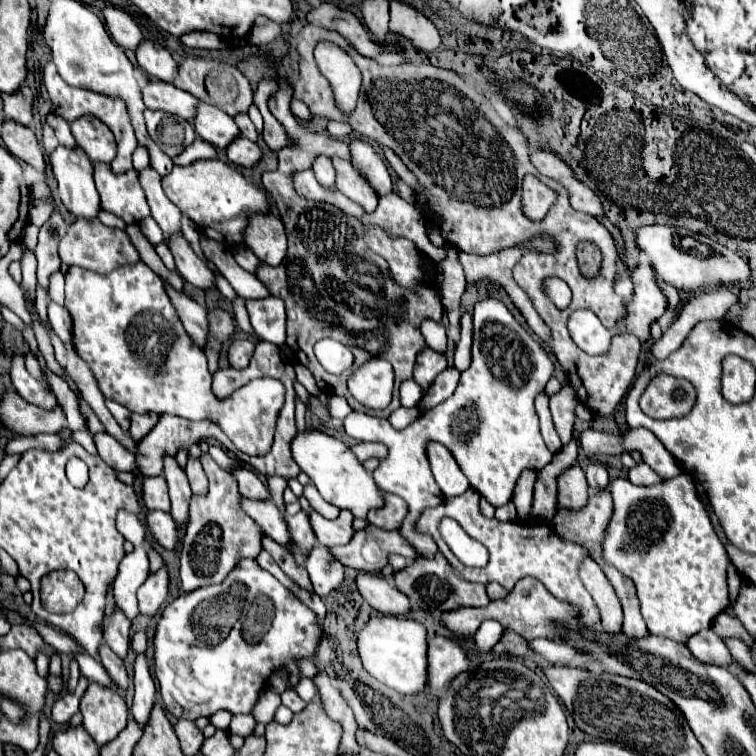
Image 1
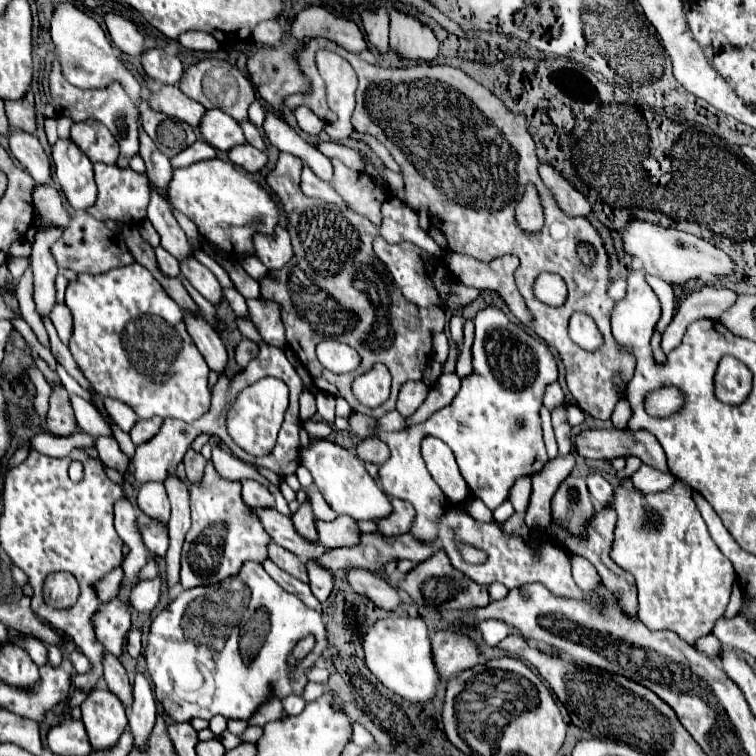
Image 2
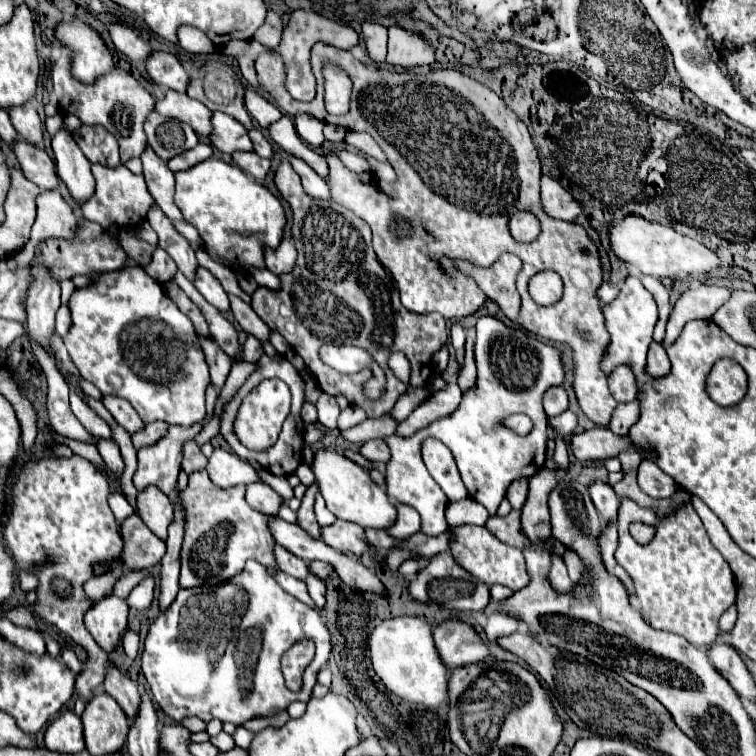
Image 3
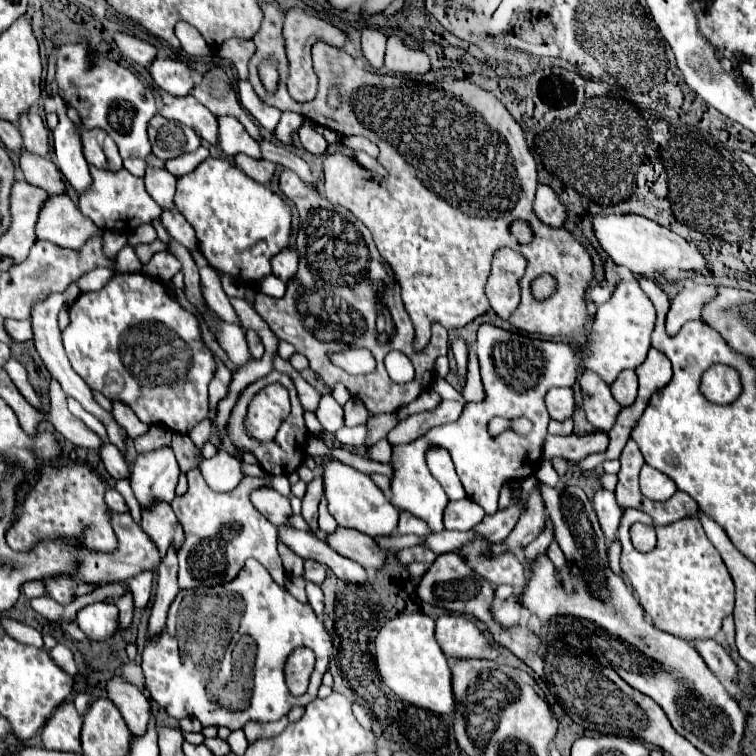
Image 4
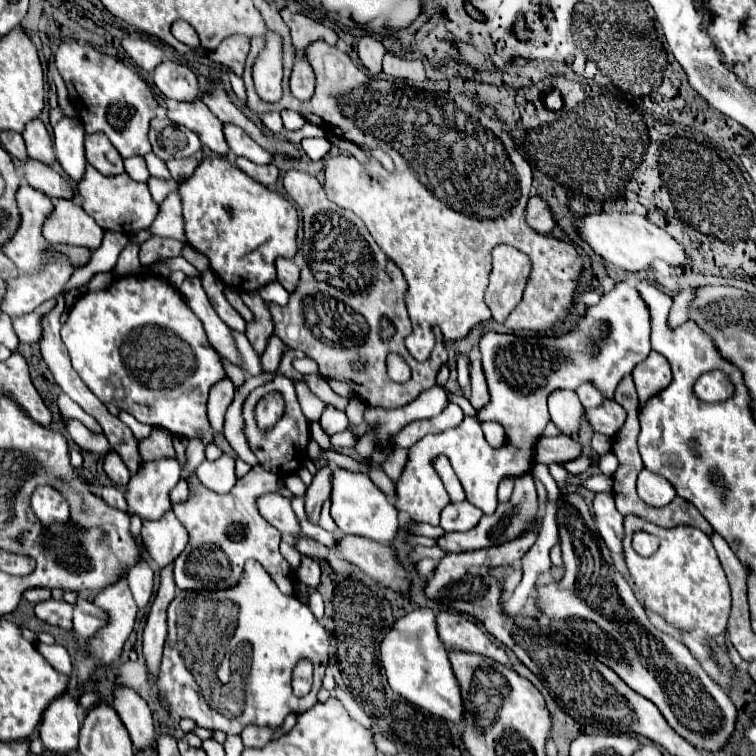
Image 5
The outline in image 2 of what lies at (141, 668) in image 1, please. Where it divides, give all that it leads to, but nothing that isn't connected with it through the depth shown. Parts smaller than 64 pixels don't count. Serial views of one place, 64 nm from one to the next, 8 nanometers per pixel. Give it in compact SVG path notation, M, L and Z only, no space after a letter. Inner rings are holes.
M136 674L134 680L134 704L128 710L128 730L134 734L134 748L146 750L146 742L156 724L156 700L150 690L150 682Z

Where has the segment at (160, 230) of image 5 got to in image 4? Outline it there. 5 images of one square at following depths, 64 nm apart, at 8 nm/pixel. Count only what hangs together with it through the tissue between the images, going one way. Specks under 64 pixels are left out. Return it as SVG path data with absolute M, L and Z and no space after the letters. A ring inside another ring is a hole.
M172 208L172 210L162 210L160 222L162 222L162 226L168 230L168 234L170 234L176 242L180 242L182 246L186 246L188 250L198 248L198 244L196 244L196 234L194 234L192 226L186 222L186 218L184 218L176 208Z

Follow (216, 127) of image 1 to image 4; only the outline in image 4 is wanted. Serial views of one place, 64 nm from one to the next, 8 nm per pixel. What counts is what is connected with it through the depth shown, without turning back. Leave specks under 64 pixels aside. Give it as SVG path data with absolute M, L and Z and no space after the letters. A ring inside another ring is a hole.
M218 118L220 124L220 148L228 156L236 154L248 154L250 158L262 160L262 152L256 140L250 138L250 134L236 122L236 118Z

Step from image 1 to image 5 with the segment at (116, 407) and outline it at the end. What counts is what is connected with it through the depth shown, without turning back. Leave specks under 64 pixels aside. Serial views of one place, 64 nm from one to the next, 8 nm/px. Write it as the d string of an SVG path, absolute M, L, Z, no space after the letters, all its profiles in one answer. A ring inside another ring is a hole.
M120 412L120 416L118 416L134 434L136 434L136 438L138 440L144 440L144 438L148 438L148 434L152 432L152 426L148 426L148 424L142 424L142 422L138 422L134 416L130 416L128 412Z

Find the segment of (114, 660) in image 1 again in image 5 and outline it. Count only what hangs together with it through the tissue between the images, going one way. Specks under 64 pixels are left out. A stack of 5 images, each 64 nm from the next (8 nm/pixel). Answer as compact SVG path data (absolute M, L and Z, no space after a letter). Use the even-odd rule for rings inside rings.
M116 688L114 708L124 722L136 750L156 748L152 714L148 704L130 688Z

